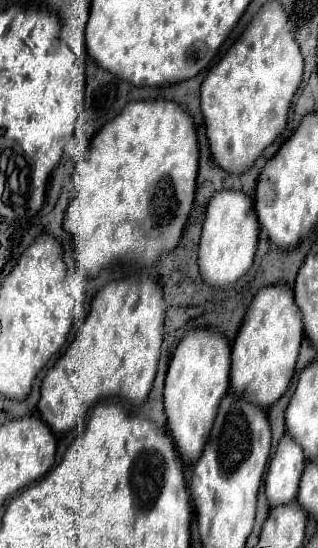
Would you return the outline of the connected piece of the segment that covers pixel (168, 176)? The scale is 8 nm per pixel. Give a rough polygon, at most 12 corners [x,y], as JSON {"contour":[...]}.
{"contour":[[131,101],[75,167],[63,219],[89,277],[149,267],[193,209],[175,101]]}

